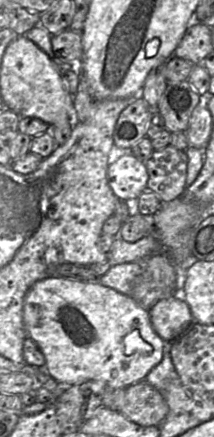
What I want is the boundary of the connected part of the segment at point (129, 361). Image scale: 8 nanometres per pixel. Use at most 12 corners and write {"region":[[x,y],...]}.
{"region":[[51,276],[27,336],[63,386],[145,380],[168,348],[149,311]]}

